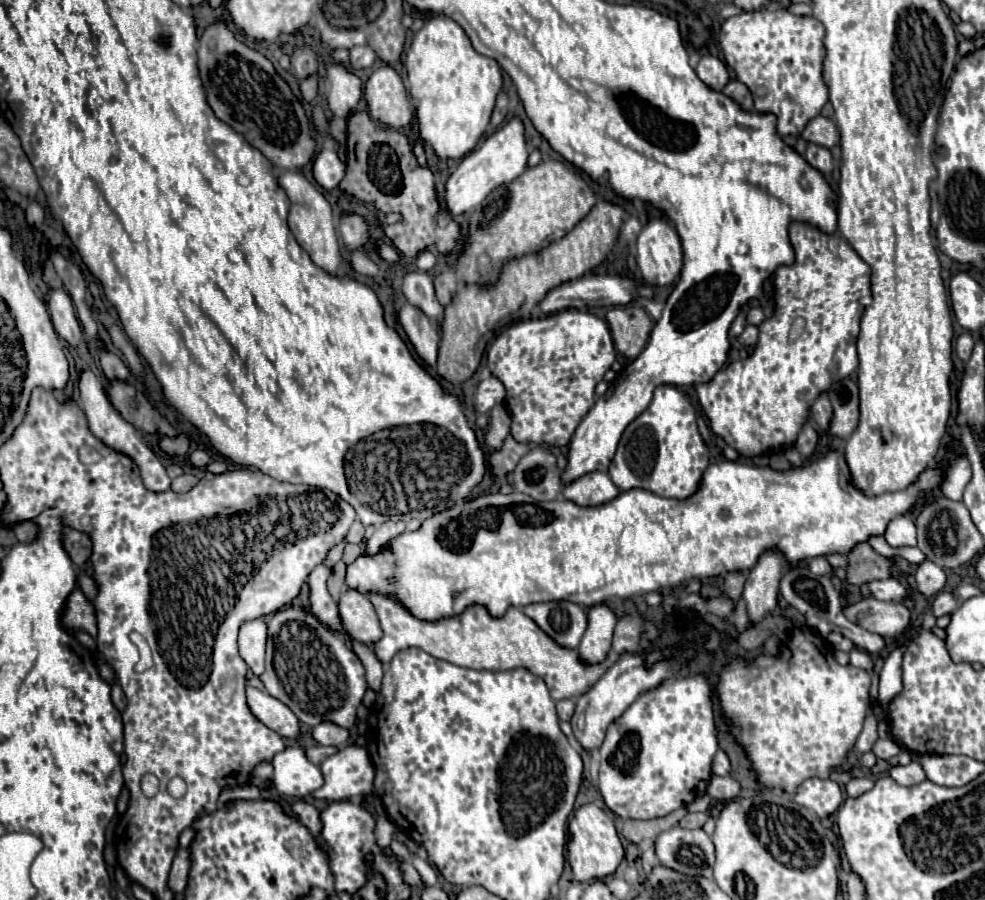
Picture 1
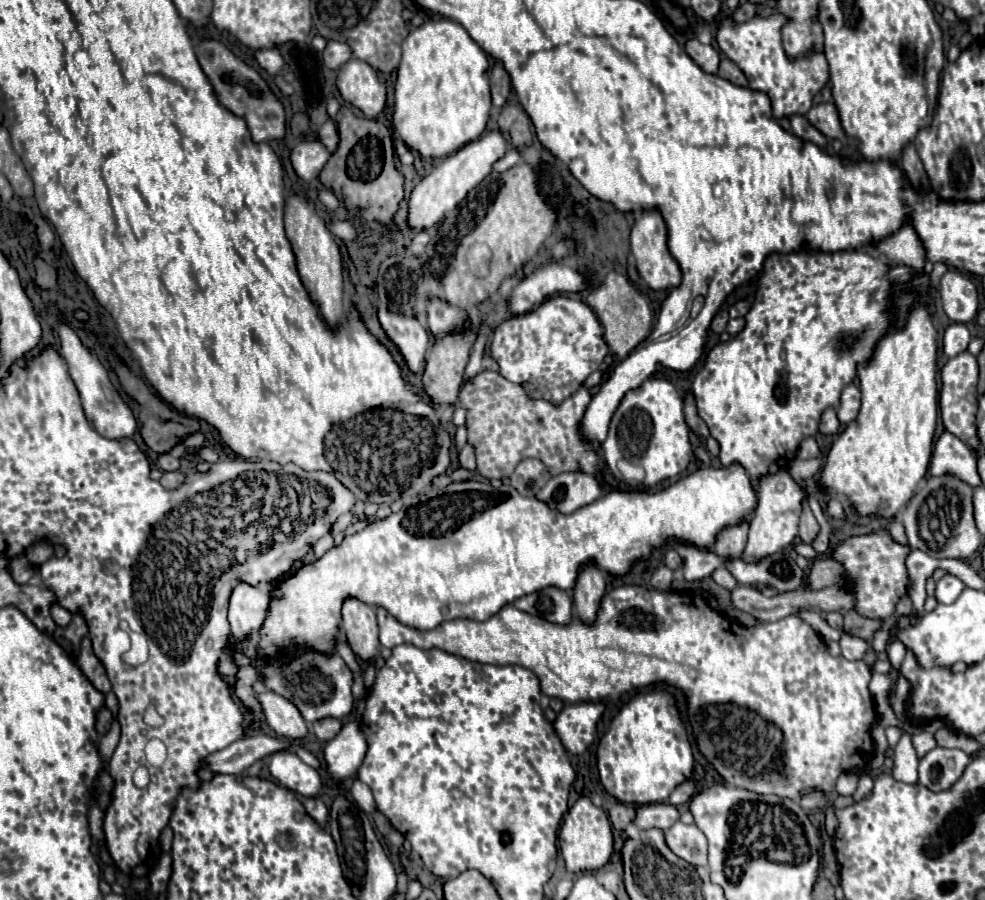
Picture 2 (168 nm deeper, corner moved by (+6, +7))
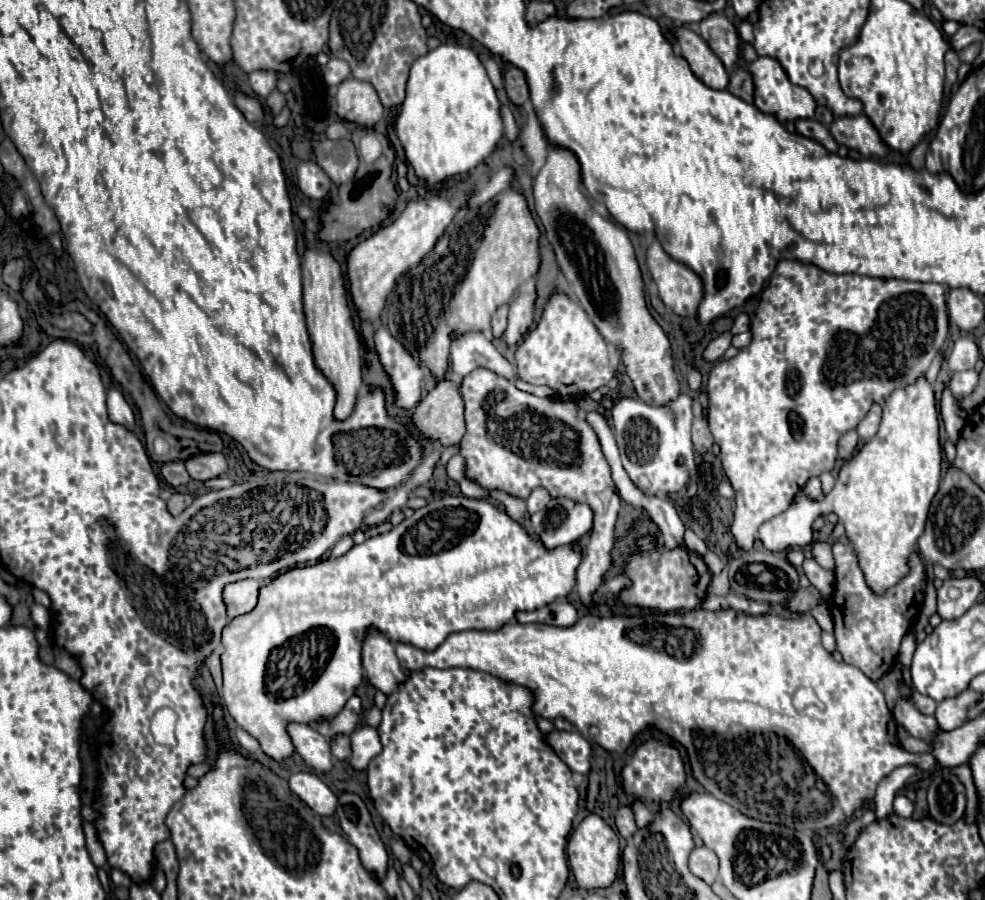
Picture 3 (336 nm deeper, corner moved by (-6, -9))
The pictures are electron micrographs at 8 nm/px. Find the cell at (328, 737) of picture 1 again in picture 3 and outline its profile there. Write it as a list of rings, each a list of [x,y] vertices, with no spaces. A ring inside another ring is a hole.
[[[344,734],[334,736],[330,740],[330,750],[338,760],[346,760],[350,756],[350,736],[344,736]]]

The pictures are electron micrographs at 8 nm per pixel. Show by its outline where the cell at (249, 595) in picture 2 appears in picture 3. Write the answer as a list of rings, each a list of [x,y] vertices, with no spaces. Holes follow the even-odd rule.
[[[238,580],[236,584],[228,584],[228,588],[224,588],[228,618],[238,618],[242,614],[252,612],[258,604],[258,590],[258,580]]]

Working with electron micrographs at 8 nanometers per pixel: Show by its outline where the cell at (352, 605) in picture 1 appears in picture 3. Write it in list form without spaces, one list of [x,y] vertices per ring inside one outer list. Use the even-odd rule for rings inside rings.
[[[370,628],[364,636],[362,666],[366,670],[368,680],[384,694],[394,692],[398,688],[398,684],[406,680],[406,676],[400,668],[400,662],[396,660],[390,638],[384,636],[376,628]]]

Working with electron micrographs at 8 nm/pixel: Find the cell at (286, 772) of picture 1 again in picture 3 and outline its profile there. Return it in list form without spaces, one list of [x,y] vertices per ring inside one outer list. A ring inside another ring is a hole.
[[[296,772],[290,776],[288,786],[316,814],[320,814],[320,816],[332,816],[334,814],[334,810],[338,806],[338,798],[318,776],[308,774],[308,772]]]

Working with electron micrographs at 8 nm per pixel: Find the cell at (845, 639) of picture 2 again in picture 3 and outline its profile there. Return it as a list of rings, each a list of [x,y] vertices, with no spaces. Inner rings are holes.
[[[836,542],[832,546],[836,560],[836,584],[832,602],[828,602],[832,618],[834,618],[834,636],[838,644],[838,652],[842,654],[846,664],[860,668],[870,680],[880,680],[886,672],[892,670],[894,658],[898,656],[898,648],[902,638],[912,628],[914,620],[920,614],[924,602],[924,586],[926,586],[926,570],[920,556],[914,552],[908,558],[908,574],[884,594],[876,594],[864,580],[862,568],[858,564],[858,556],[850,544]]]

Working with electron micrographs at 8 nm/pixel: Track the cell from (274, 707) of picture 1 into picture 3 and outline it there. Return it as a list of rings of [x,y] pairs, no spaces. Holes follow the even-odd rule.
[[[288,724],[288,734],[290,740],[296,748],[296,752],[302,756],[302,760],[312,766],[318,772],[328,772],[332,768],[330,762],[330,746],[324,740],[324,736],[320,736],[310,724]]]

